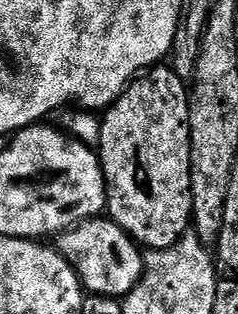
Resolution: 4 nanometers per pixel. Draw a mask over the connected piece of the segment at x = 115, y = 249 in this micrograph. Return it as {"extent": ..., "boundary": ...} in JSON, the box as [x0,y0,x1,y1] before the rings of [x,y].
{"extent":[54,218,144,298],"boundary":[[[110,218],[82,221],[67,232],[59,233],[54,247],[76,271],[85,289],[97,296],[123,298],[130,290],[134,290],[144,273],[144,252],[141,245],[127,236]]]}

